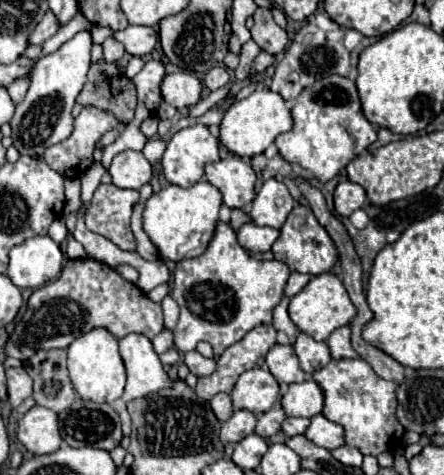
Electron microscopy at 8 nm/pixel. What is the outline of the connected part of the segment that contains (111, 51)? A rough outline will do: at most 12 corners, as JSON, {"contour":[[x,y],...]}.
{"contour":[[115,36],[103,42],[103,58],[107,62],[119,60],[125,54]]}

